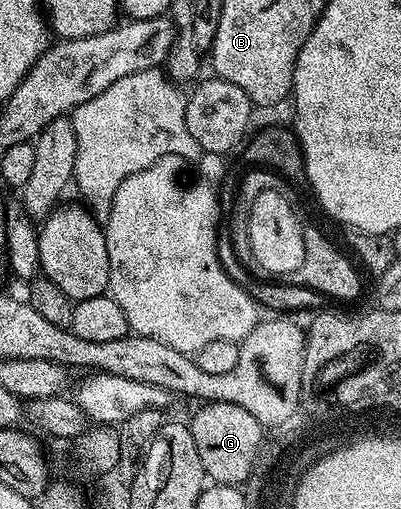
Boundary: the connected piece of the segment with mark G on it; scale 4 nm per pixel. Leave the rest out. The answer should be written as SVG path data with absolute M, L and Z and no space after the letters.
M204 402L198 408L190 419L190 427L194 446L198 446L198 458L202 458L205 477L212 484L244 486L244 483L249 483L256 455L265 439L265 429L258 418L254 418L250 410L226 402Z

